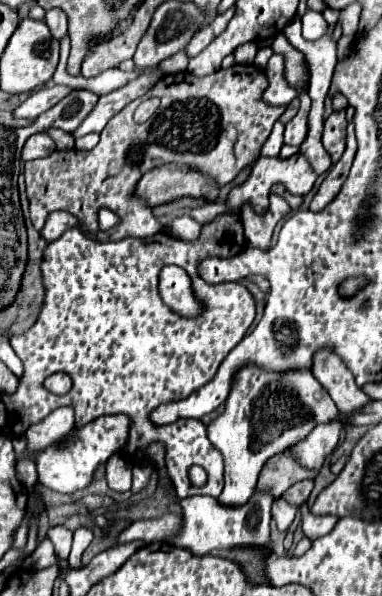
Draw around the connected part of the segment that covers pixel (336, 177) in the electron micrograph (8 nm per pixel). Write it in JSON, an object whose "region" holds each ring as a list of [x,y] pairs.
{"region":[[[351,122],[351,124],[347,126],[347,148],[345,148],[341,160],[329,168],[325,180],[321,182],[317,194],[315,194],[313,200],[311,200],[309,210],[317,212],[317,210],[325,208],[325,206],[327,206],[327,204],[337,196],[337,192],[341,190],[341,184],[345,182],[345,178],[347,178],[347,174],[349,174],[349,168],[351,168],[351,162],[353,162],[355,150],[357,150],[357,142],[355,142],[353,122]]]}

